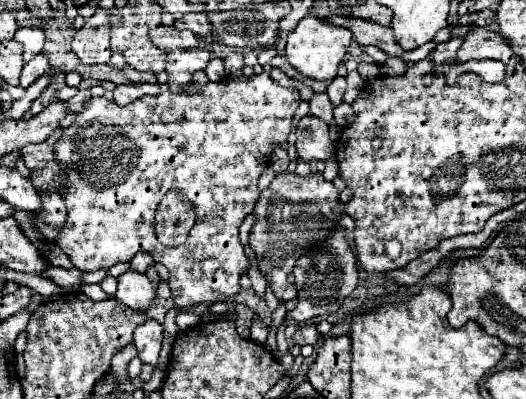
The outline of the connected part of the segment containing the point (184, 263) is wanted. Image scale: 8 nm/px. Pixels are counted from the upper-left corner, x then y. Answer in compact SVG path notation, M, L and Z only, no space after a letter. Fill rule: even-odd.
M266 71L252 77L206 83L196 95L184 91L144 95L126 107L104 97L90 97L84 111L78 113L76 121L64 129L62 139L56 143L56 159L68 175L68 189L62 193L68 205L68 221L60 241L56 241L58 247L80 271L110 269L120 261L130 261L138 251L150 253L154 261L170 271L168 281L178 309L230 299L240 291L240 275L248 269L238 227L260 197L258 177L268 167L274 149L288 139L300 101L298 89L282 87ZM168 191L184 195L196 211L196 223L188 241L180 247L164 247L154 231L154 213Z

